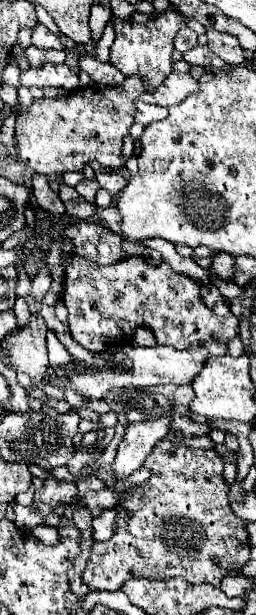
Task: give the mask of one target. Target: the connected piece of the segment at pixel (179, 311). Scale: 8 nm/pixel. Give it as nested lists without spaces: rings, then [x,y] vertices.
[[[74,255],[66,269],[66,283],[62,301],[68,309],[68,327],[72,337],[88,351],[120,351],[122,345],[128,345],[136,327],[148,327],[158,337],[158,345],[172,345],[176,349],[198,347],[202,341],[220,341],[226,343],[238,331],[238,319],[218,317],[208,309],[200,295],[202,285],[192,277],[174,273],[166,263],[148,263],[144,257],[126,257],[114,265],[96,265],[84,263]]]

